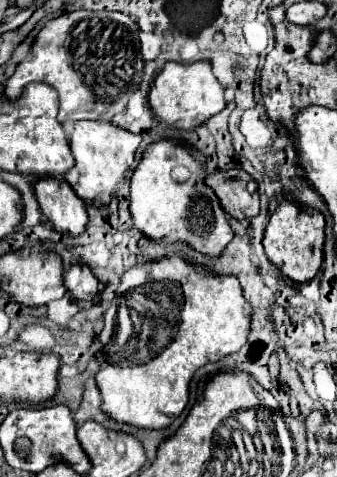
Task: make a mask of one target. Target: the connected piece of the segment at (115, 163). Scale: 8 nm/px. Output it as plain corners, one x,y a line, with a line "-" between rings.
76,121
70,135
76,165
64,175
64,179
74,187
80,199
96,205
110,203
120,177
124,177
134,163
134,153
140,145
140,139
140,135
130,133
110,121

